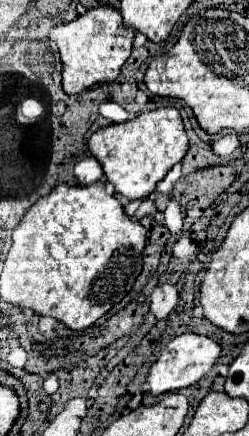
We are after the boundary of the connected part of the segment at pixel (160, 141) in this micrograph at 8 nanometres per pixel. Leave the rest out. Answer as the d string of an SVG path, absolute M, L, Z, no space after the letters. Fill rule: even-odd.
M157 108L151 112L143 112L123 124L99 128L89 138L89 150L101 162L105 178L127 200L147 198L165 178L165 174L183 160L187 148L189 140L177 108Z

